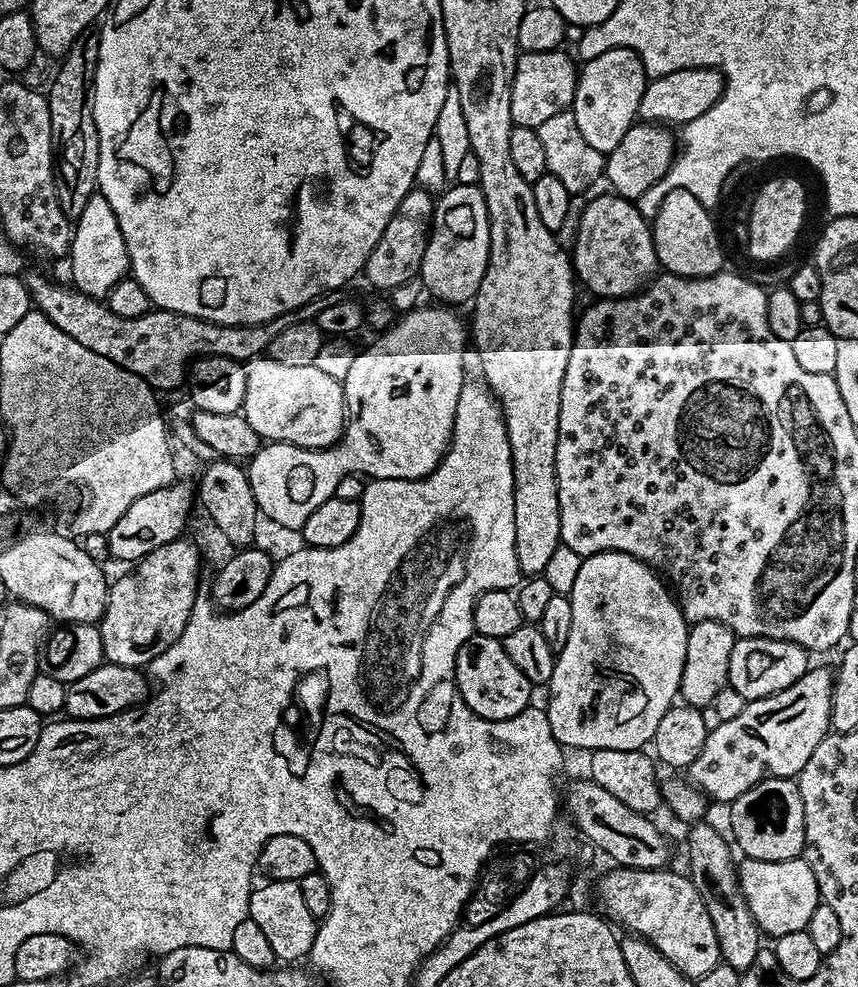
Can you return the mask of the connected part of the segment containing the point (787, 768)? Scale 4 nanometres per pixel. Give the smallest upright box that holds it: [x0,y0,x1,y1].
[686,666,833,802]

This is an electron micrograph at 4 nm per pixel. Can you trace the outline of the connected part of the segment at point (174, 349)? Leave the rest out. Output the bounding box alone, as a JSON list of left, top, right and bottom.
[23,272,342,394]

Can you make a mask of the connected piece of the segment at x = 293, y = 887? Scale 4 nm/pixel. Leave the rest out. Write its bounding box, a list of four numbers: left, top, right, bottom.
[248,880,317,962]

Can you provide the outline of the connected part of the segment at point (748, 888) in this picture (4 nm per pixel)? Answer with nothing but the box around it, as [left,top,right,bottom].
[738,858,822,938]

